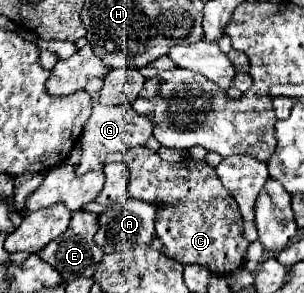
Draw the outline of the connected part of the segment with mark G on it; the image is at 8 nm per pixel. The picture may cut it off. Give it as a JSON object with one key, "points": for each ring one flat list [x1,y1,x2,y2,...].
{"points":[[94,104,92,108,92,116,86,122,82,136,80,136,80,146,82,146,82,158,80,164,76,166,76,174,86,174,90,170,102,170,102,160,106,154,110,152,120,152,126,148,134,148,134,146,144,146,146,140,152,136,154,124,150,122,150,118,134,112,128,106,104,106,104,104]]}

